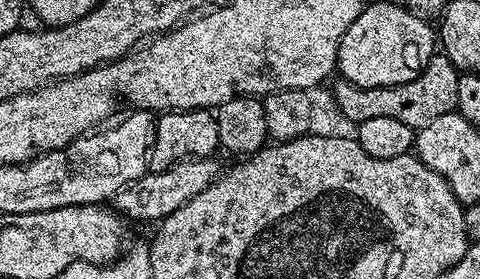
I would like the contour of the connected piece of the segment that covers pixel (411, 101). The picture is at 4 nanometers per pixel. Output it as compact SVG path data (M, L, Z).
M436 53L420 74L407 83L387 87L358 87L339 78L332 90L341 112L356 124L371 120L372 117L392 117L401 124L417 129L428 125L428 121L436 121L436 117L444 117L444 113L455 110L456 93L460 86L459 74L458 68L452 65L452 61L448 61L446 55Z

